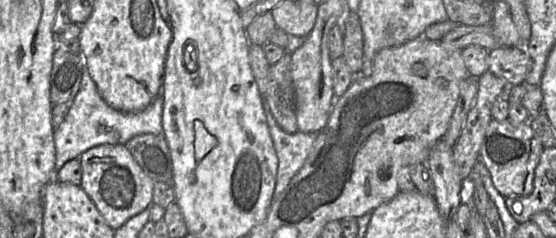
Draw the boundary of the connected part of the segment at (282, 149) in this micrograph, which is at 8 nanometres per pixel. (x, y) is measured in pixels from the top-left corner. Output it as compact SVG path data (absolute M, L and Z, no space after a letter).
M262 97L262 106L278 158L276 184L273 193L274 200L278 198L291 179L302 168L316 140L317 133L297 131L294 134L288 134L277 125L265 97Z

